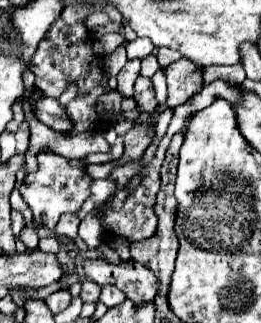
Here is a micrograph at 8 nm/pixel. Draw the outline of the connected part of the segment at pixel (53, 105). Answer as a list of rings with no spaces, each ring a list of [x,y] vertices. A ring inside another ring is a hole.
[[[46,95],[38,97],[36,117],[54,131],[70,131],[70,129],[73,129],[73,122],[68,119],[66,109],[60,107],[58,99],[52,99],[52,97],[46,97]]]

